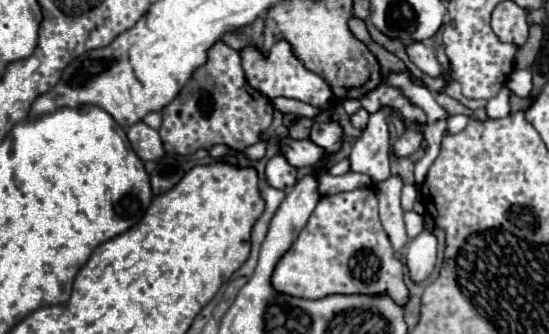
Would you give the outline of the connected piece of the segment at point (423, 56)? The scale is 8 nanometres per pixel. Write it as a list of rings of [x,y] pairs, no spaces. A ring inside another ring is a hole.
[[[425,42],[407,44],[407,54],[409,54],[411,62],[413,62],[421,72],[425,72],[425,74],[431,76],[431,78],[437,78],[437,76],[447,78],[447,76],[451,74],[449,70],[445,70],[445,68],[437,62],[431,44],[425,44]]]

